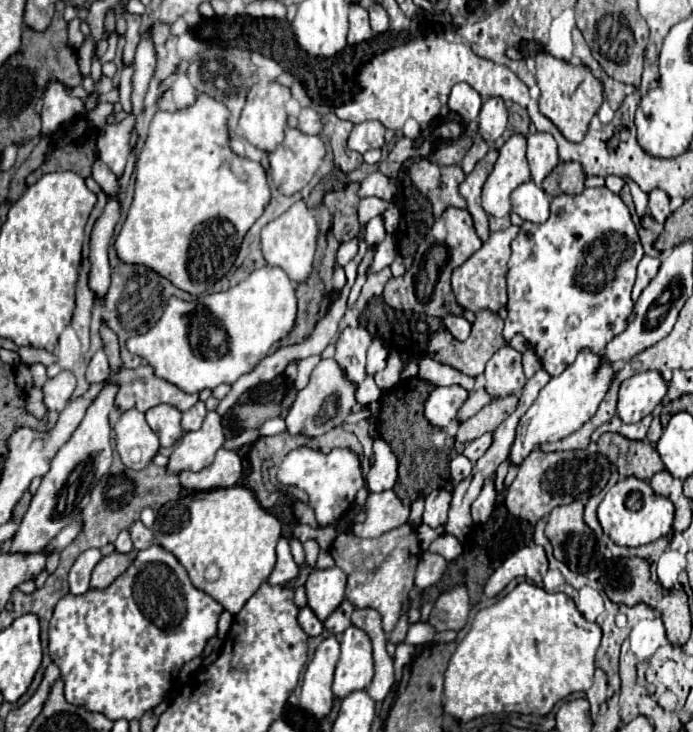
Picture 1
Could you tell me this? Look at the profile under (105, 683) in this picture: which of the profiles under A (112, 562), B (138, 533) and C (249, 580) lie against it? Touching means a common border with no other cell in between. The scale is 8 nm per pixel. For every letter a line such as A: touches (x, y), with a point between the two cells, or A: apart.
A: touches (118, 576)
B: touches (147, 547)
C: touches (188, 575)

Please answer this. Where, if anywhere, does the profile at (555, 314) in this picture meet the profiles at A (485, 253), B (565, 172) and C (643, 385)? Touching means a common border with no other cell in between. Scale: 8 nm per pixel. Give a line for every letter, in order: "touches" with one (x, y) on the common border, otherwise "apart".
A: touches (507, 266)
B: touches (568, 193)
C: apart

